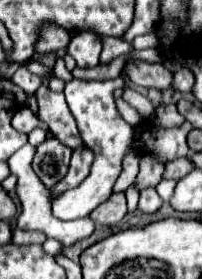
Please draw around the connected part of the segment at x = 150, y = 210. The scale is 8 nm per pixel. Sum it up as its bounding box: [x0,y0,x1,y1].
[139,188,163,214]

